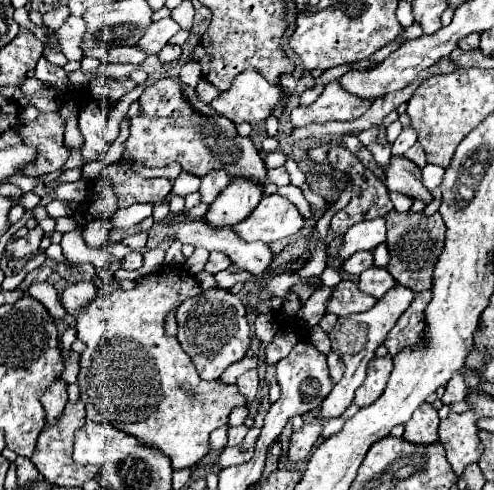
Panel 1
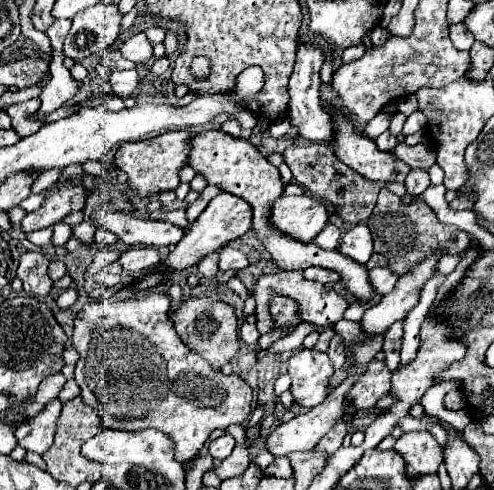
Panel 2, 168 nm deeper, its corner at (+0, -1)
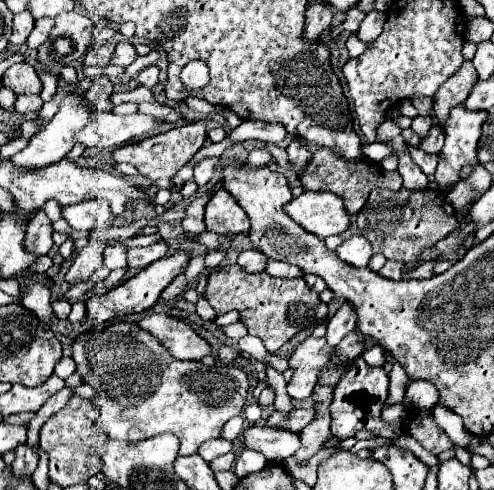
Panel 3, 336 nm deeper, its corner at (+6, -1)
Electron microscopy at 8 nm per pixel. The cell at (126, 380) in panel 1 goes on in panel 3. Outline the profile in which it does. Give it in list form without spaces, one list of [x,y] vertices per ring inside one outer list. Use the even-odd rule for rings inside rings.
[[[116,322],[108,328],[104,328],[98,336],[92,336],[92,330],[80,334],[74,344],[72,344],[72,360],[76,362],[78,366],[78,374],[82,378],[82,382],[90,384],[94,390],[96,390],[96,398],[98,398],[98,408],[100,408],[100,428],[110,436],[110,438],[116,438],[116,440],[128,440],[128,442],[138,442],[138,440],[144,440],[144,438],[150,438],[150,436],[156,436],[156,434],[164,434],[164,432],[172,432],[178,436],[180,440],[180,456],[190,456],[190,454],[196,454],[200,444],[210,440],[210,438],[218,438],[220,436],[220,430],[222,426],[226,424],[226,420],[230,420],[232,416],[238,416],[246,404],[246,396],[248,396],[248,376],[240,370],[240,368],[234,368],[234,366],[204,366],[202,362],[182,362],[182,360],[176,360],[172,354],[168,354],[168,348],[156,340],[156,336],[150,336],[146,330],[142,330],[138,326],[138,322]]]

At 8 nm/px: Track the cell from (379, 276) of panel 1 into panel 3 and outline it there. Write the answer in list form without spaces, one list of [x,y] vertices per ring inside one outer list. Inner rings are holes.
[[[388,260],[378,274],[388,278],[388,280],[402,280],[402,264],[396,264],[396,262]]]

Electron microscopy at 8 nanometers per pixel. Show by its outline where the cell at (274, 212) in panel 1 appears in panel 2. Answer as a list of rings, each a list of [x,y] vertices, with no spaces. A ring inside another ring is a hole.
[[[280,196],[274,202],[270,222],[284,234],[312,242],[330,220],[328,206],[314,196]]]

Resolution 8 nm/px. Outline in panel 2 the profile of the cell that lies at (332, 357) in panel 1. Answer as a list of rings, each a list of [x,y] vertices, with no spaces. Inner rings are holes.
[[[332,336],[332,342],[330,342],[330,348],[328,348],[328,356],[332,360],[332,364],[336,368],[342,368],[342,362],[346,360],[346,354],[344,354],[344,344],[342,344],[342,336]]]

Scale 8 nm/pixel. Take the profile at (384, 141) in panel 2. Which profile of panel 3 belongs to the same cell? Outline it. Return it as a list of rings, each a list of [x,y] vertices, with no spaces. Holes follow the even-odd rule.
[[[386,120],[386,122],[382,122],[382,124],[378,126],[378,130],[376,130],[376,140],[378,140],[378,142],[388,142],[388,140],[400,136],[400,132],[402,132],[402,128],[398,128],[392,120]]]

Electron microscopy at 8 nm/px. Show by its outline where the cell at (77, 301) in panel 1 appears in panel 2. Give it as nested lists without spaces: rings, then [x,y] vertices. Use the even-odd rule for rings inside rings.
[[[68,288],[68,290],[64,290],[64,292],[58,296],[56,304],[58,304],[58,308],[60,308],[60,310],[68,310],[68,308],[76,302],[76,298],[78,298],[78,290]]]

